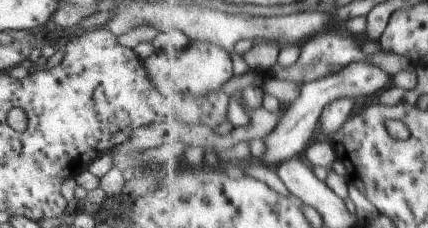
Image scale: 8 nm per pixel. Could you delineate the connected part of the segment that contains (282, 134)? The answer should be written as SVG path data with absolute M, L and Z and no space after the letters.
M352 63L337 75L330 75L322 80L310 82L304 88L300 88L300 100L296 100L282 116L279 125L264 140L267 142L267 152L260 158L262 164L281 164L297 157L300 152L306 150L308 142L312 140L312 134L318 128L320 114L331 102L342 97L366 98L372 94L378 94L390 84L390 73L383 68L368 63Z

